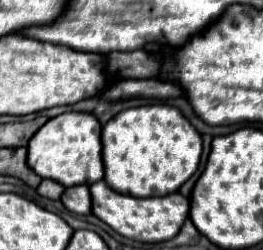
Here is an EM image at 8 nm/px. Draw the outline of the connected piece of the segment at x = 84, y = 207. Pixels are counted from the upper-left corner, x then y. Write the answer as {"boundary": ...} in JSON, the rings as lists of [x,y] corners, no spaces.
{"boundary":[[[76,185],[76,187],[66,187],[62,195],[62,203],[66,205],[68,211],[76,215],[88,215],[90,213],[90,191],[86,185]]]}

